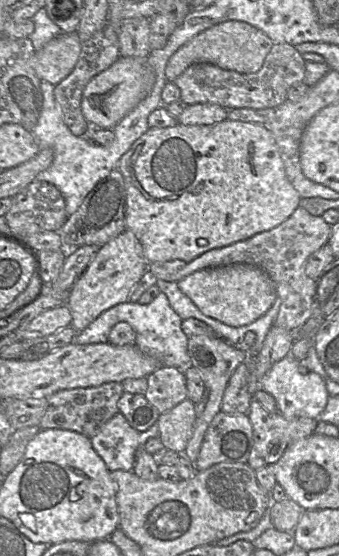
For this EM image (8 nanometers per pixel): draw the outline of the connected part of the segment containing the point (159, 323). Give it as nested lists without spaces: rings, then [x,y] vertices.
[[[160,291],[158,296],[149,304],[139,302],[124,302],[104,311],[84,330],[78,332],[72,341],[78,345],[108,343],[113,326],[119,322],[127,322],[136,333],[135,346],[144,354],[157,360],[159,365],[184,369],[190,365],[188,340],[182,330],[182,319],[172,309],[167,296]]]

